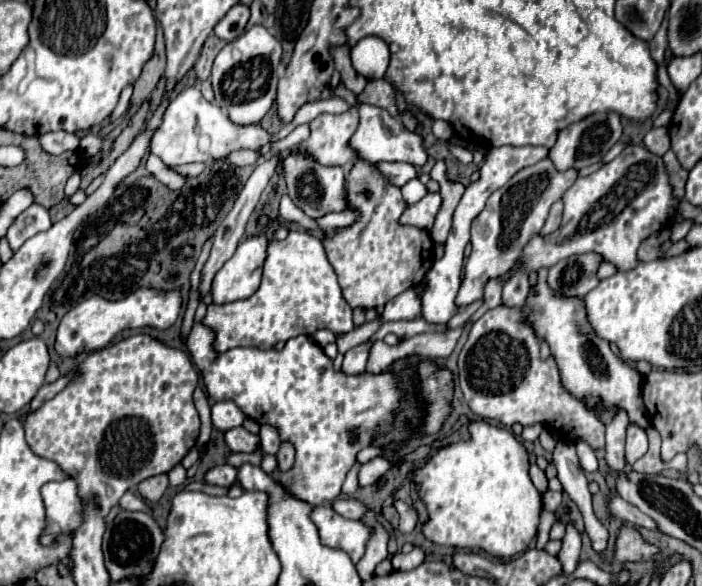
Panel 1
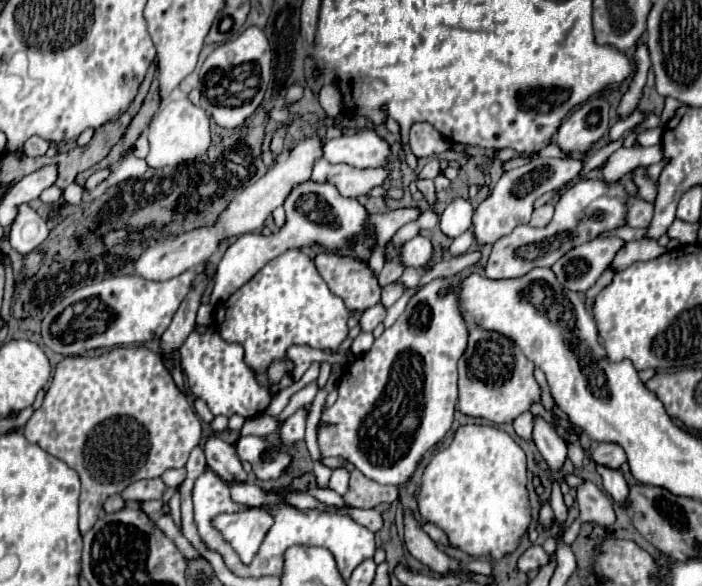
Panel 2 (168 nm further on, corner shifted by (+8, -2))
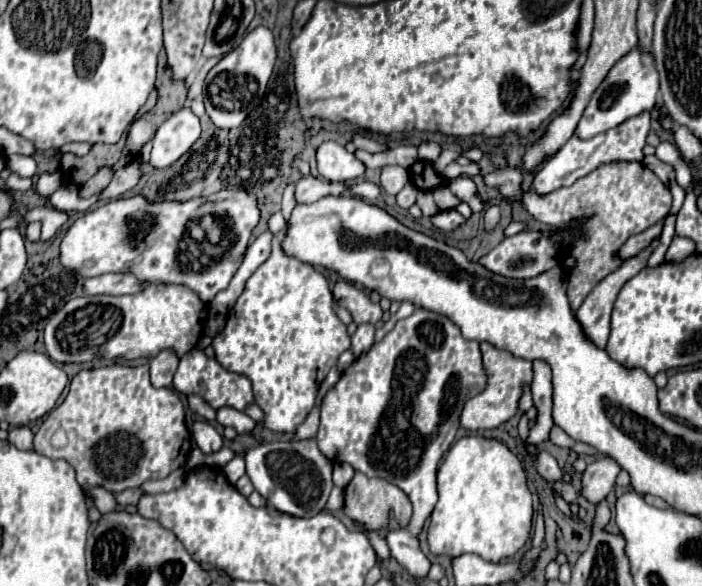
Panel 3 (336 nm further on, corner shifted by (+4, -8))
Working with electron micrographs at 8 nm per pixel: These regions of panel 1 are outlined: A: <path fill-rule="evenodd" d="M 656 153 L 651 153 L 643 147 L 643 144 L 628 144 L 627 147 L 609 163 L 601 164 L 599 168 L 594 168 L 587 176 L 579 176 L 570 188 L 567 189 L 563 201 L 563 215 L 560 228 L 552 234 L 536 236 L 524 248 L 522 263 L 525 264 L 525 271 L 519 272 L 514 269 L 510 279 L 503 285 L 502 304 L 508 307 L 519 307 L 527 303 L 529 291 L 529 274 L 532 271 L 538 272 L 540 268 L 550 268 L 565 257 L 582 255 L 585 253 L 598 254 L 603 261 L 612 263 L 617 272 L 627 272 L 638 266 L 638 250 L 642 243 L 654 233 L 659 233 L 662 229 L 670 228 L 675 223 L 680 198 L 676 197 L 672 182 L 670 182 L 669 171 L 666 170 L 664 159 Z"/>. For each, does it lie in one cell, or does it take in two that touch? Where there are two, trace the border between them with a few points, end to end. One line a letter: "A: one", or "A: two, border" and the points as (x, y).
A: one

